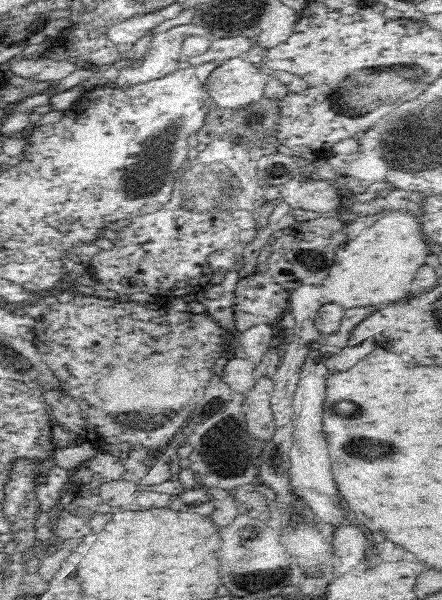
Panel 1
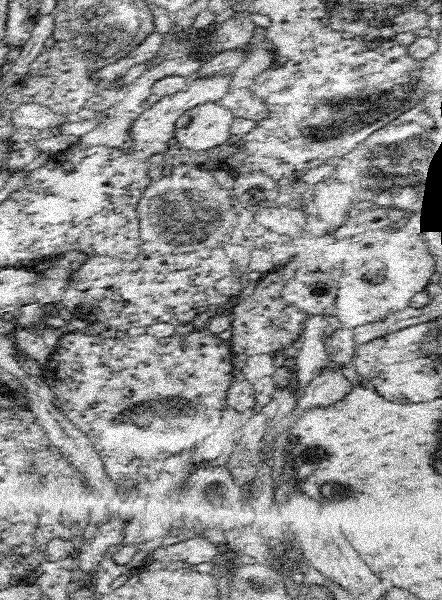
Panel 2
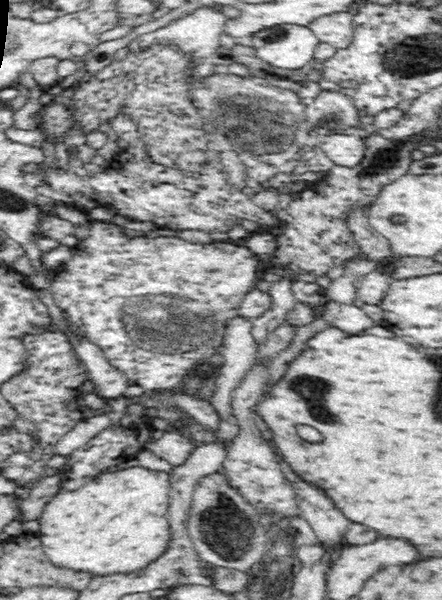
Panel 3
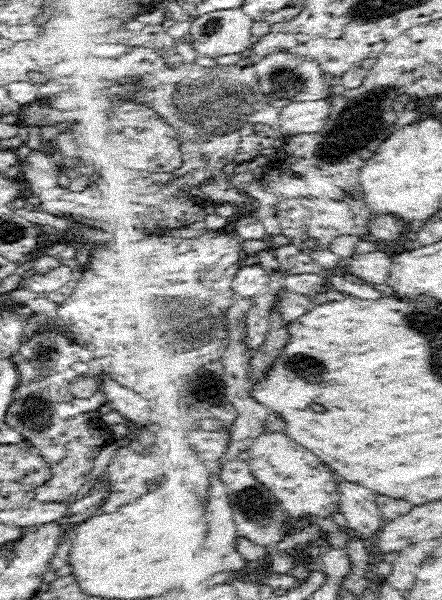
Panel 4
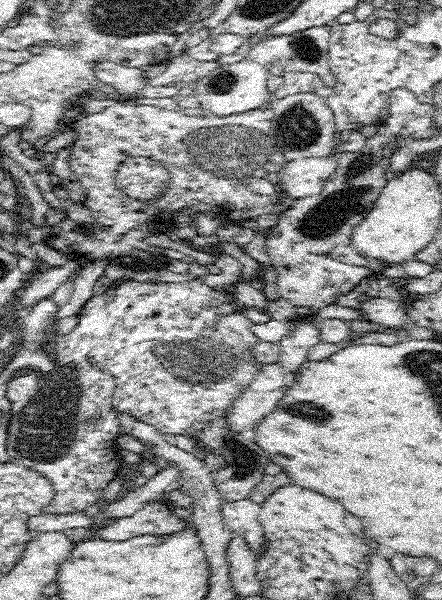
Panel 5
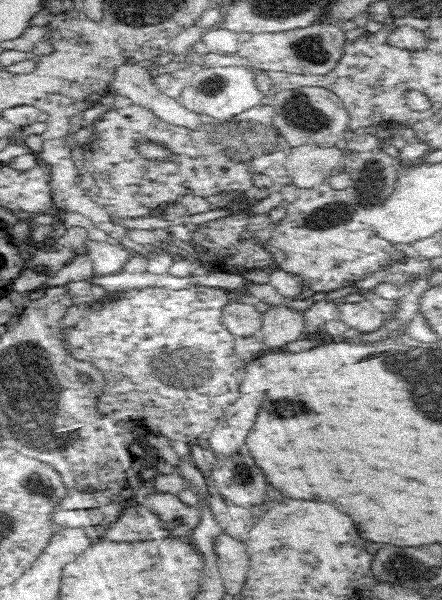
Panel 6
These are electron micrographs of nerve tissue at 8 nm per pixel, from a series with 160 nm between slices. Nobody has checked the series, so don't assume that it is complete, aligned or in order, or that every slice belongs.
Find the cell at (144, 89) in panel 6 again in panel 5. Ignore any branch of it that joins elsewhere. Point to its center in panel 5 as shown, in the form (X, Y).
(128, 80)

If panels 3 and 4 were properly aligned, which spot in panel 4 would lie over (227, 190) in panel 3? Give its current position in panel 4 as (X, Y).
(197, 184)

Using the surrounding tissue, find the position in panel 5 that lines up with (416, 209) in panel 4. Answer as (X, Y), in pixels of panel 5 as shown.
(394, 264)

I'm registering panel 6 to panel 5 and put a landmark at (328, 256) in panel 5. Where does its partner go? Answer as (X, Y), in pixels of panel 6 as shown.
(330, 247)

